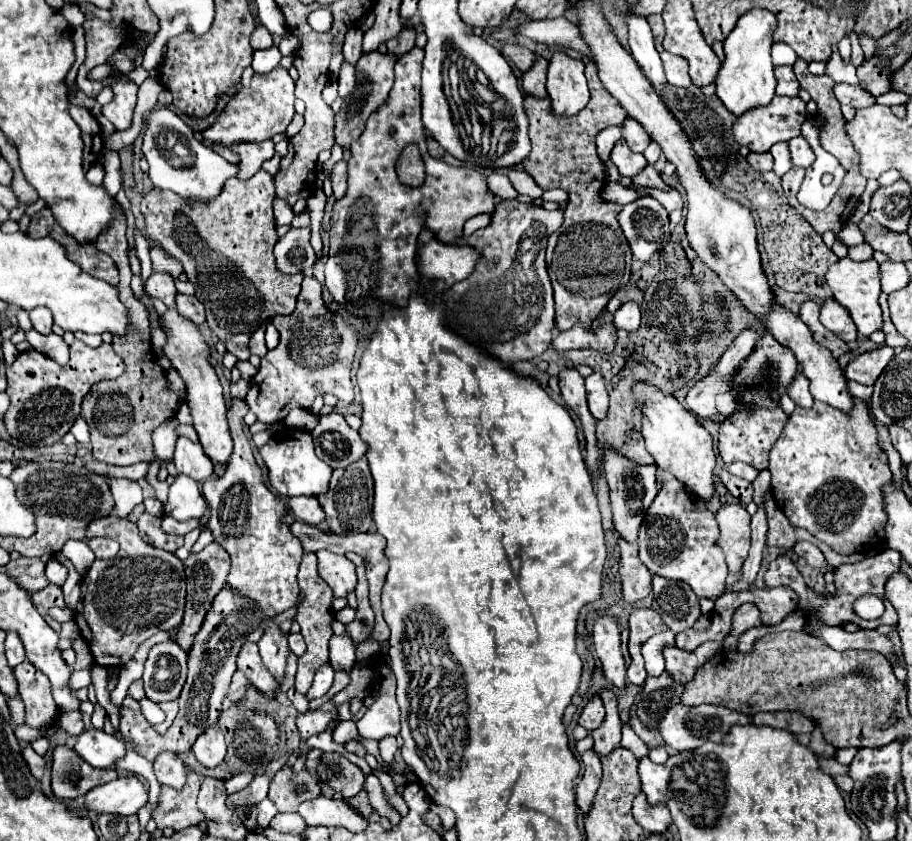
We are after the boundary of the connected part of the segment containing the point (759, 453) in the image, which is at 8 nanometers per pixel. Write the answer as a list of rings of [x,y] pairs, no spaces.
[[[756,387],[754,393],[754,403],[748,399],[744,405],[738,407],[734,415],[730,415],[724,425],[720,427],[720,437],[718,437],[718,451],[724,463],[734,463],[734,461],[744,461],[758,471],[768,467],[768,453],[772,445],[778,441],[784,425],[786,425],[786,413],[782,411],[778,403],[778,395],[770,397],[764,391],[766,387]]]

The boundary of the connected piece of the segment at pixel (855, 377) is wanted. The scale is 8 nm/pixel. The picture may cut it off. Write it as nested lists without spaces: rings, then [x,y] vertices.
[[[886,345],[870,351],[870,353],[858,355],[854,361],[848,363],[846,377],[850,381],[862,383],[862,385],[874,385],[878,375],[886,369],[886,363],[890,363],[892,357],[894,357],[894,349],[890,349]]]

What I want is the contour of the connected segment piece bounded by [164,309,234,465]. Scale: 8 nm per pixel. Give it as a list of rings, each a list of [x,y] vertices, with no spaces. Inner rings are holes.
[[[168,309],[164,315],[164,323],[168,327],[168,343],[164,347],[164,355],[172,361],[174,369],[180,373],[180,377],[186,383],[186,397],[188,397],[188,407],[194,417],[194,429],[200,437],[200,445],[204,447],[204,453],[216,463],[216,465],[226,465],[232,455],[232,437],[228,431],[228,421],[226,421],[226,401],[222,395],[222,385],[218,381],[216,371],[208,363],[210,349],[198,331],[198,327],[178,315],[176,309]]]

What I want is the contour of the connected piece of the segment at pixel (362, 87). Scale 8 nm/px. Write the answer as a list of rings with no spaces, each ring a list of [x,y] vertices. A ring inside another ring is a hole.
[[[378,51],[362,55],[362,59],[356,63],[356,87],[354,87],[352,95],[348,95],[344,99],[340,115],[336,115],[336,129],[334,129],[336,143],[340,143],[342,147],[350,147],[350,143],[362,135],[370,113],[386,101],[388,91],[392,89],[392,83],[394,83],[392,67],[394,67],[394,63],[396,63],[394,55],[390,55],[390,53],[380,55]]]

